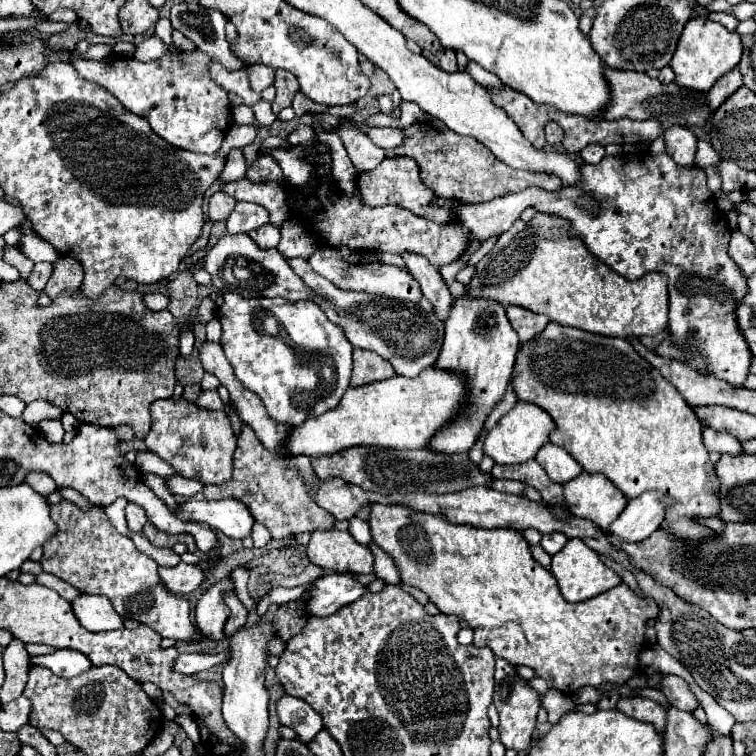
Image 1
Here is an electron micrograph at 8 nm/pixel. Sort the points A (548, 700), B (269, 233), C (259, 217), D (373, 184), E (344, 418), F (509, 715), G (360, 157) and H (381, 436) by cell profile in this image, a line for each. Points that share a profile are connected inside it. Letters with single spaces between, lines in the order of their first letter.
A
B
C
D
E H
F
G

